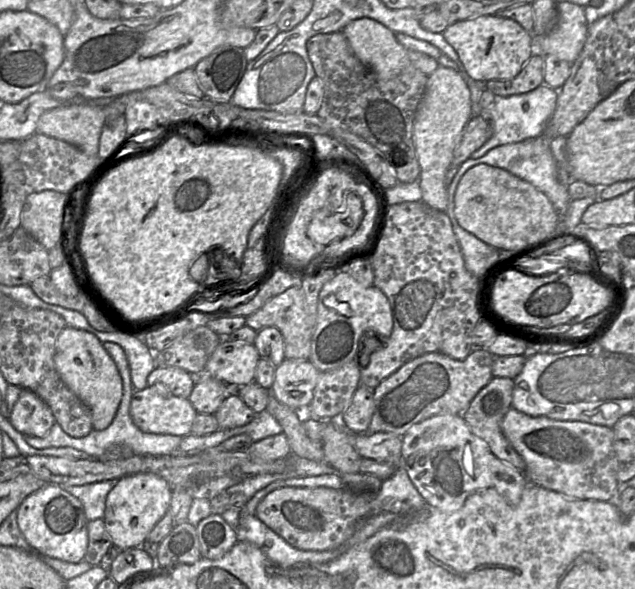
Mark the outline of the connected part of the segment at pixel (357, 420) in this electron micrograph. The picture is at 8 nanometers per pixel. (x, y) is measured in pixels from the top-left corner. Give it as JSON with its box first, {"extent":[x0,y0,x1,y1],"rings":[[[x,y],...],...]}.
{"extent":[341,386,374,434],"rings":[[[359,386],[341,417],[344,427],[352,434],[367,433],[374,411],[373,390]]]}

